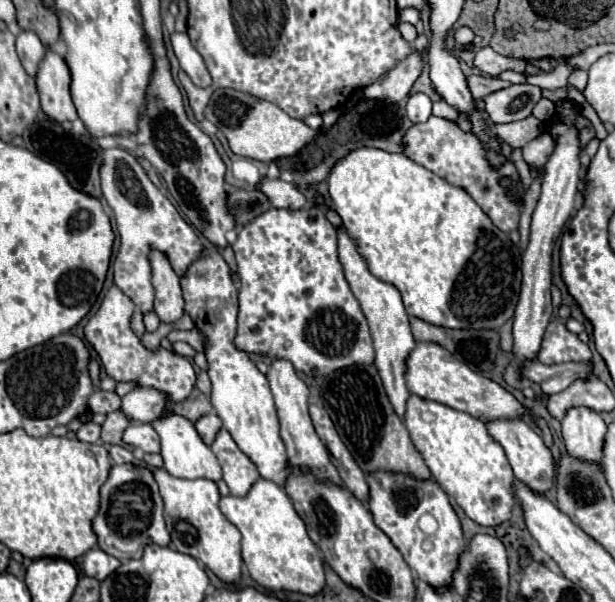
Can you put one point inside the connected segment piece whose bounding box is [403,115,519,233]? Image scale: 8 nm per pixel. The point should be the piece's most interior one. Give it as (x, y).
(439, 145)

